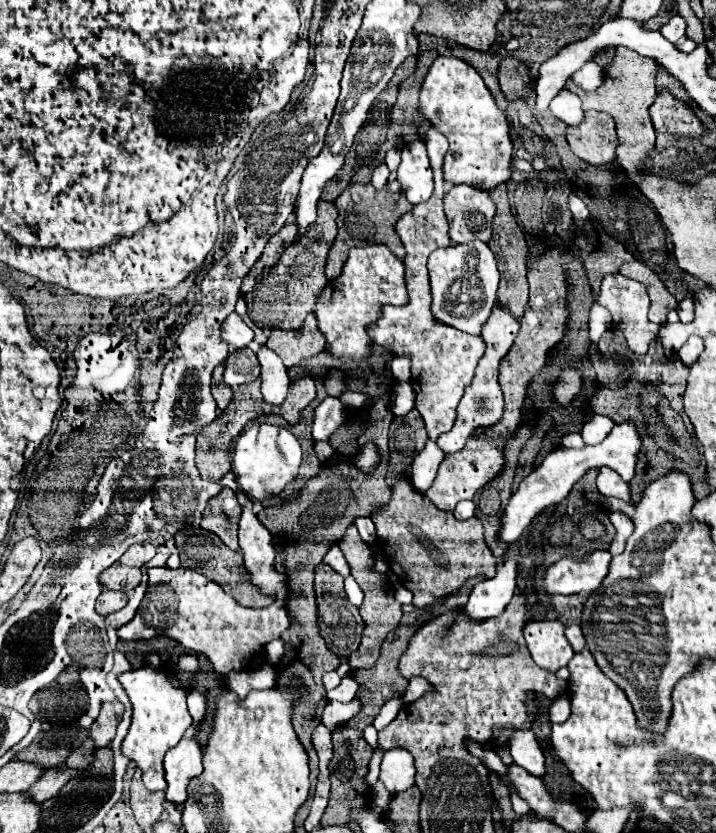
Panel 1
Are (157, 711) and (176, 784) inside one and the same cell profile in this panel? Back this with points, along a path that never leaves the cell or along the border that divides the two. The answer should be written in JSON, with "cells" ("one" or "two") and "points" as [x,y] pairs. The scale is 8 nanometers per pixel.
{"cells":"two","points":[[165,791],[165,754],[171,748],[174,748],[181,741],[181,738],[183,738],[183,736],[189,731]]}

